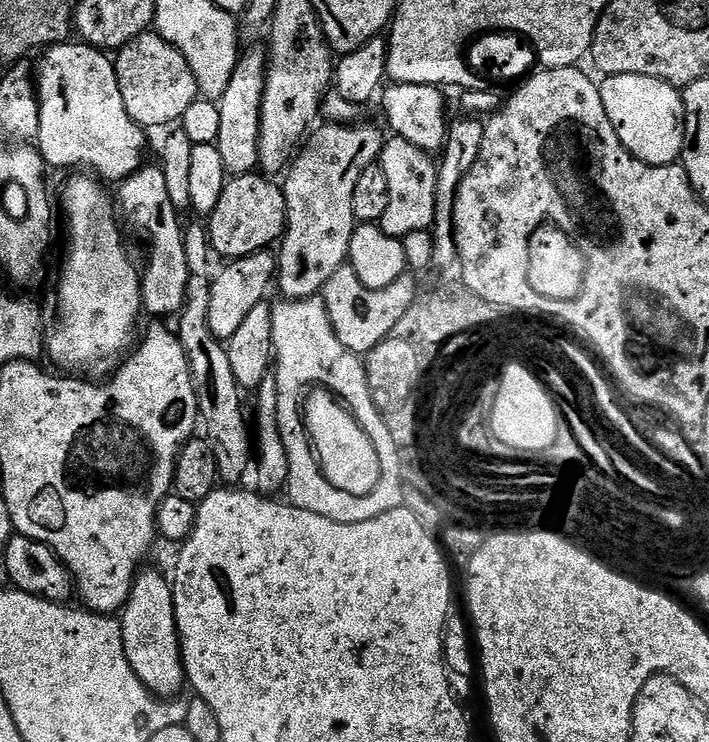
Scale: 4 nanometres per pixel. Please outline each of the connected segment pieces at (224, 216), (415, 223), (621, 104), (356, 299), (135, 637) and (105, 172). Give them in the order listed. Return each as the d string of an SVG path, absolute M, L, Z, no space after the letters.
M264 174L231 177L224 185L222 198L218 198L218 206L214 206L207 220L208 242L217 257L240 260L243 256L271 249L283 237L284 227L288 225L283 187Z
M393 135L385 139L378 163L382 174L386 174L386 183L390 189L390 202L386 202L386 214L382 214L378 227L397 238L414 234L414 230L431 229L432 221L436 218L437 161L418 146Z
M622 74L604 76L600 84L600 93L602 106L606 106L606 114L610 114L610 122L622 146L631 156L637 156L644 164L674 164L681 159L684 151L684 97L681 89L658 78Z
M345 266L334 270L330 282L326 282L322 299L328 317L332 323L334 334L346 350L357 354L367 354L374 350L402 322L406 310L418 299L416 292L417 277L412 274L402 274L390 286L385 288L371 288L366 286L358 278L358 274L352 267Z
M141 571L132 584L128 601L118 619L122 628L126 660L130 662L138 678L155 697L179 697L180 687L185 687L186 677L169 577L160 572Z
M72 43L51 45L43 53L45 56L40 68L38 64L38 151L49 169L84 169L101 181L122 182L145 167L145 129L135 124L130 114L126 114L126 102L122 102L122 90L118 90L113 57L107 51L93 48L91 44Z

